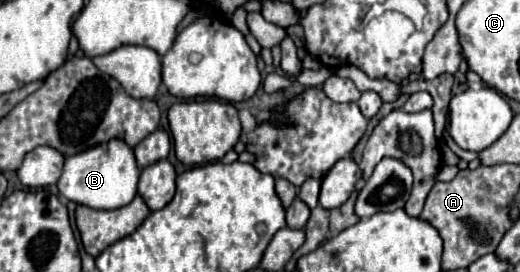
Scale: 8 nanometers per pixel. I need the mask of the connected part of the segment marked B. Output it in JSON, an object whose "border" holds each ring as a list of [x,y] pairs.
{"border":[[[112,138],[92,146],[80,154],[72,154],[64,162],[64,172],[58,180],[58,190],[64,198],[96,210],[116,210],[132,202],[138,194],[140,168],[136,166],[134,150],[120,138]]]}

